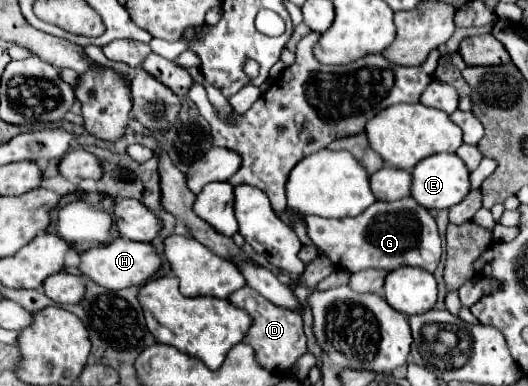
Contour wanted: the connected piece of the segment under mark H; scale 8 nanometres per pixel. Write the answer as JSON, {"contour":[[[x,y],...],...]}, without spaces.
{"contour":[[[117,238],[107,246],[95,246],[87,252],[83,252],[79,270],[85,276],[89,276],[93,282],[97,282],[109,290],[121,290],[121,288],[129,288],[129,286],[143,286],[149,278],[155,276],[155,272],[161,268],[161,264],[163,264],[163,260],[155,252],[153,244]]]}

